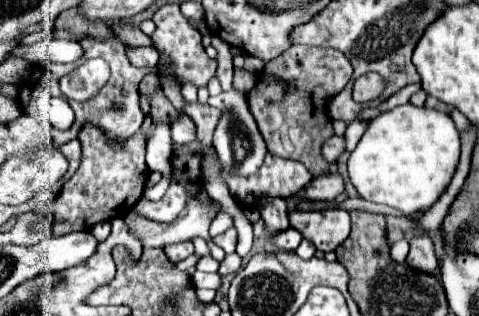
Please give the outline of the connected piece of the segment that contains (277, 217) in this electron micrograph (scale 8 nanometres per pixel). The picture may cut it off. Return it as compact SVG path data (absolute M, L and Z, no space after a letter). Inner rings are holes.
M271 199L263 201L263 207L259 207L261 219L265 221L265 233L275 235L279 231L289 229L289 219L287 219L287 205L283 199Z

